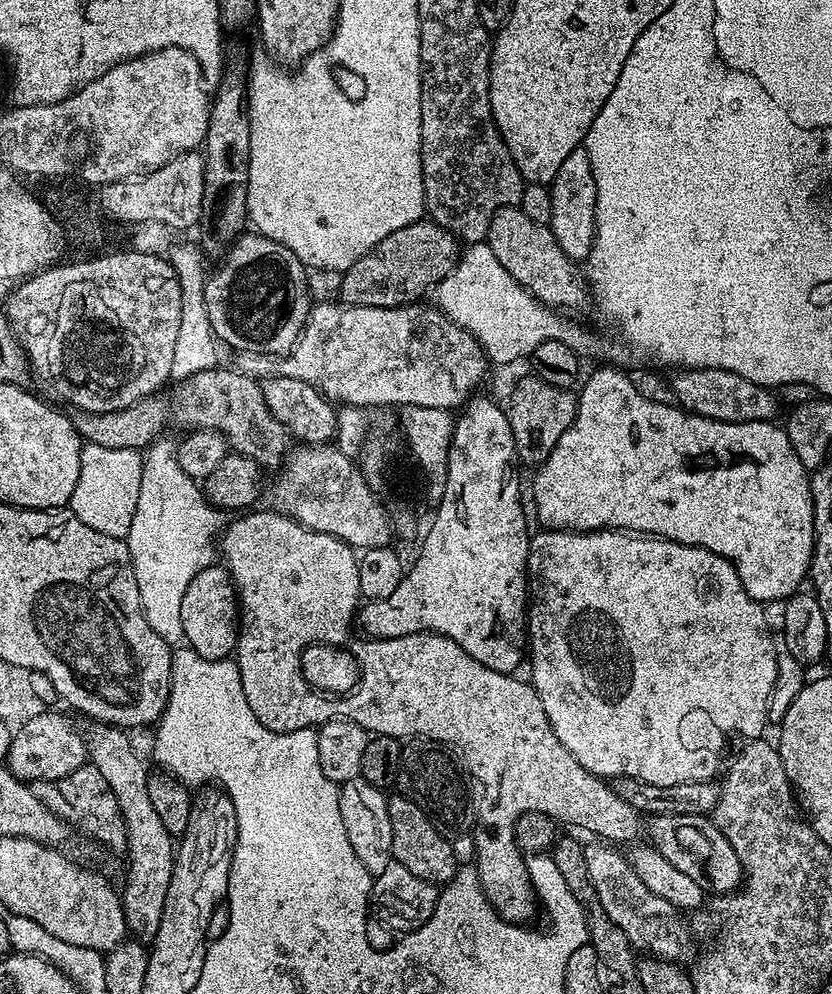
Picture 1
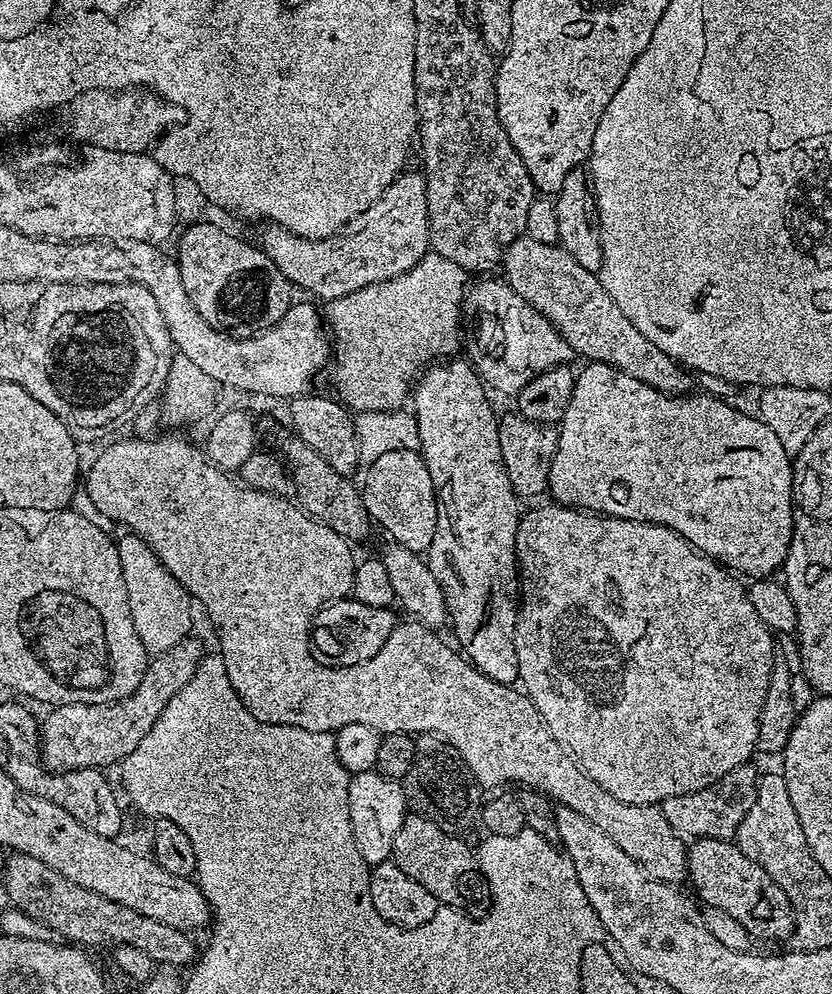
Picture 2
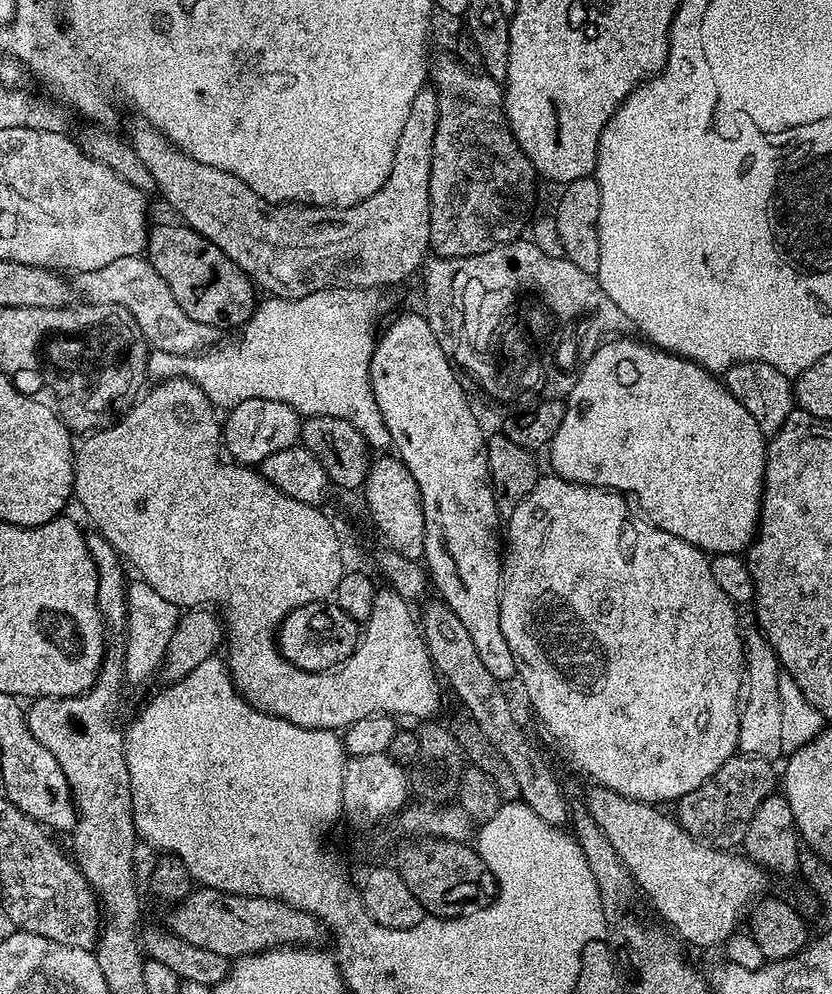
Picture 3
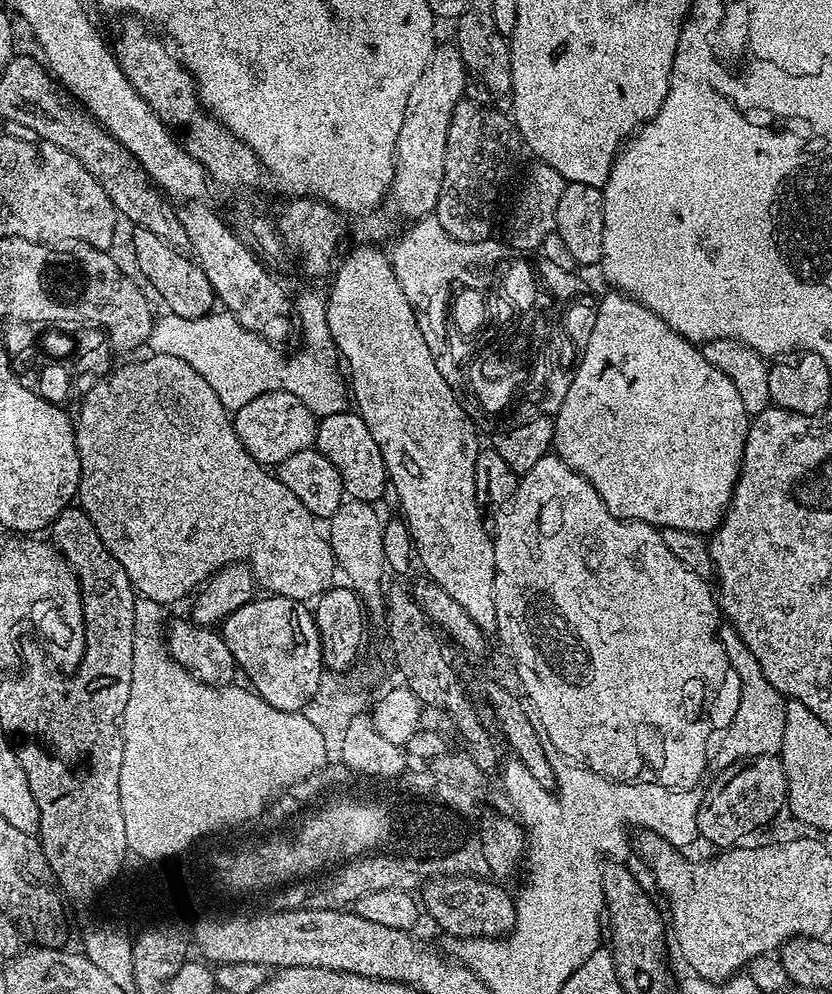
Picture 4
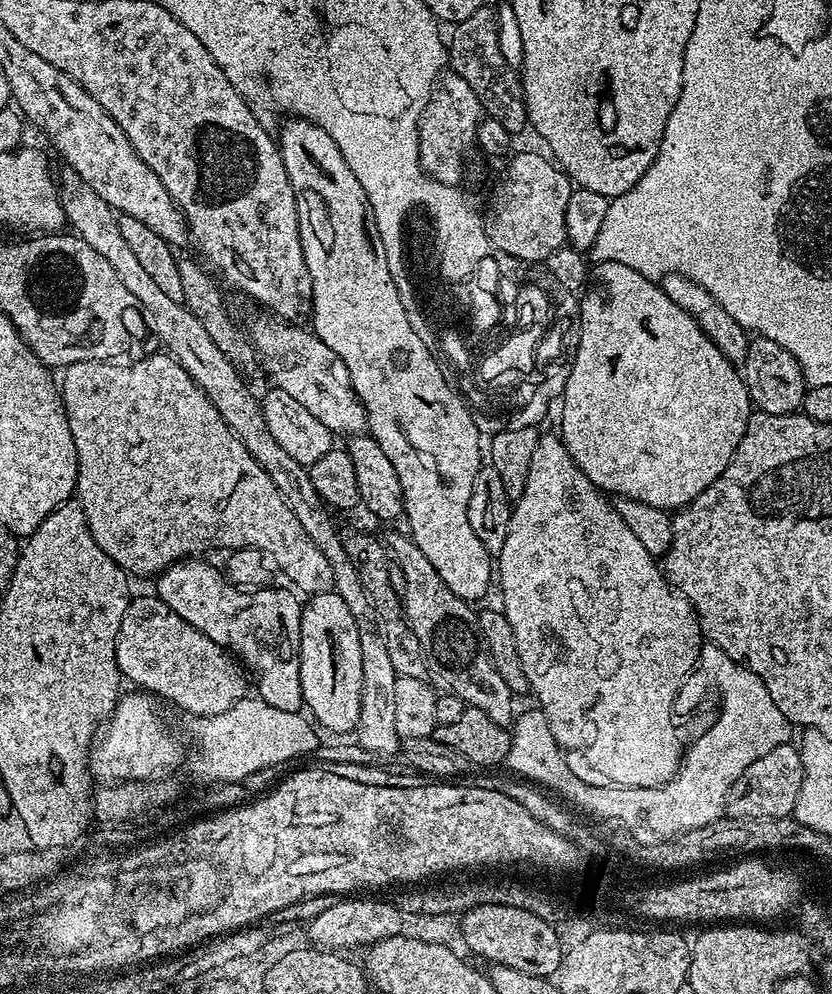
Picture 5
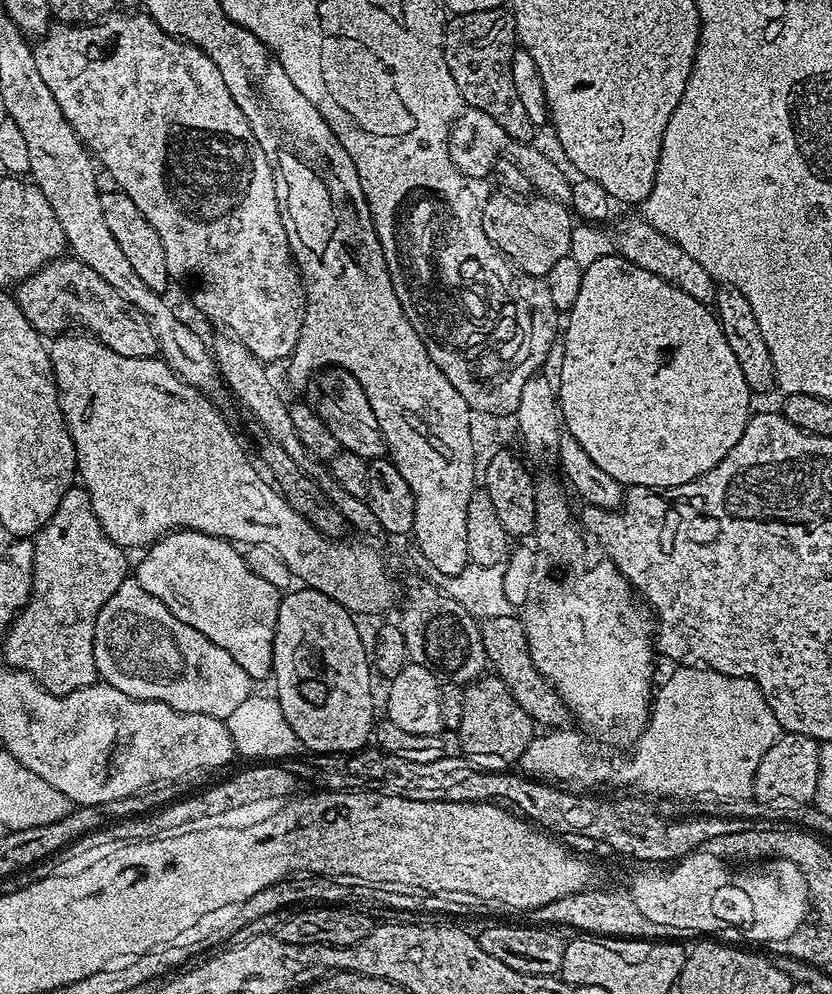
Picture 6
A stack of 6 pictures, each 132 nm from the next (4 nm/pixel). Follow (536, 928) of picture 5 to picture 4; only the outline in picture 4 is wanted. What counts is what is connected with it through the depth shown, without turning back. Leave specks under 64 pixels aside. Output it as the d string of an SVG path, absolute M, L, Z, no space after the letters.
M457 876L433 880L423 889L422 908L438 927L449 932L449 937L465 936L507 937L516 924L516 902L503 883L473 876Z

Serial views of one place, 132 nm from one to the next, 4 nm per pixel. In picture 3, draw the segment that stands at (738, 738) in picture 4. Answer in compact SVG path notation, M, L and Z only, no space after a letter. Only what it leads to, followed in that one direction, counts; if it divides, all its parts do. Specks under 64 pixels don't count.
M752 626L749 632L747 629L743 638L746 691L742 696L740 710L739 751L745 756L760 756L763 760L775 761L782 753L781 699L778 698L778 680L782 671L780 659L768 645L768 640L759 627Z

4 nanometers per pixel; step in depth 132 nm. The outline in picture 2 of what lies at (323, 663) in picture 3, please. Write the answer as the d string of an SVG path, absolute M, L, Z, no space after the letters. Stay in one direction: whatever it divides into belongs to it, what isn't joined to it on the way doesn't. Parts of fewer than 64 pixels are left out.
M351 598L324 605L312 620L312 655L329 668L349 668L366 662L374 654L378 654L378 650L382 649L391 632L395 630L398 617L394 613L392 608L366 606Z

